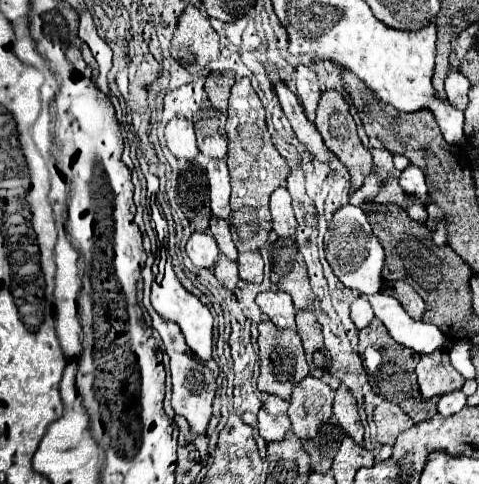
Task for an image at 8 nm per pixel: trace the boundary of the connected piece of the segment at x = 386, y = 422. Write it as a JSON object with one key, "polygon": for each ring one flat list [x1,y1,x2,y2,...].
{"polygon":[[382,402,374,410,374,422,378,426,378,444,394,444,396,438,412,428,410,416,406,416,396,404]]}

